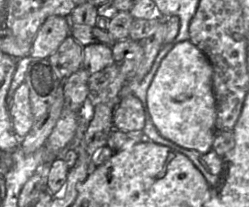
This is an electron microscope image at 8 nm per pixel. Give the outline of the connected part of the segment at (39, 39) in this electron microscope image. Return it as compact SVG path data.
M62 16L47 17L34 38L29 56L33 59L48 58L70 35L70 30L69 18Z

